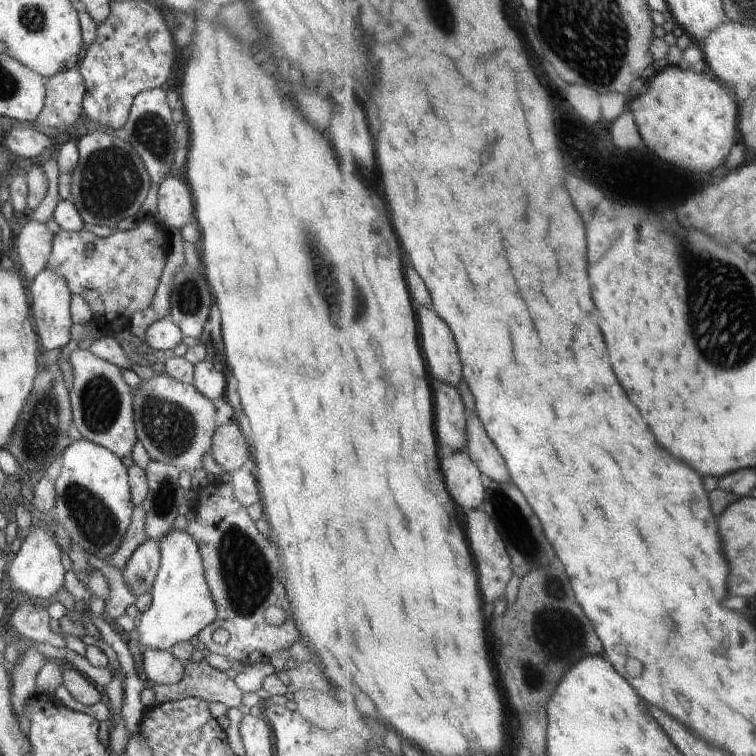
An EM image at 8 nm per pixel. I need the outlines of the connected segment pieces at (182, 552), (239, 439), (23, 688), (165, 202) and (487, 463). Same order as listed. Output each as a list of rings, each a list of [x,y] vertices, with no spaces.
[[[173,528],[158,542],[162,556],[152,584],[152,601],[146,612],[139,616],[136,631],[144,650],[168,651],[180,642],[190,641],[212,624],[217,618],[217,611],[194,540],[186,532]]]
[[[234,422],[215,429],[210,454],[227,474],[232,470],[251,467],[248,435],[243,434]]]
[[[31,644],[27,645],[28,650],[20,656],[20,662],[16,664],[14,672],[10,675],[12,678],[12,706],[14,712],[20,719],[24,712],[26,700],[36,693],[35,679],[42,667],[47,664],[48,660],[36,648],[31,648]]]
[[[167,178],[158,188],[158,213],[161,224],[179,231],[187,225],[197,225],[194,198],[183,178]]]
[[[467,414],[468,419],[468,454],[479,466],[487,480],[496,480],[497,482],[510,482],[510,470],[506,464],[506,458],[494,444],[494,440],[488,436],[484,422],[478,416]]]

